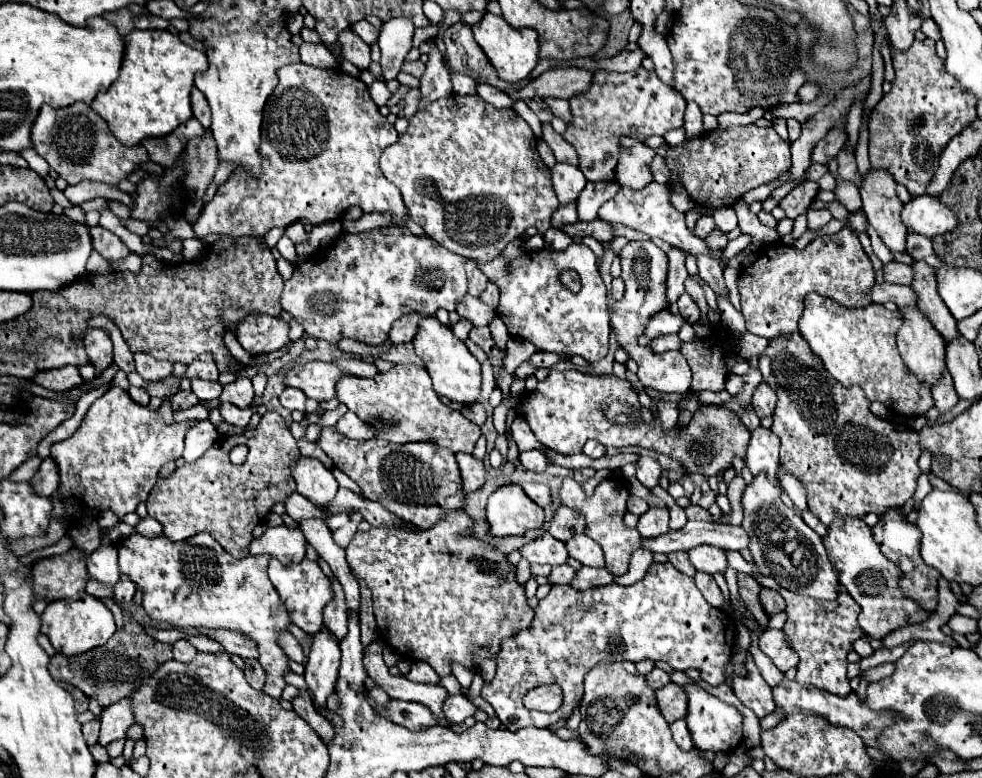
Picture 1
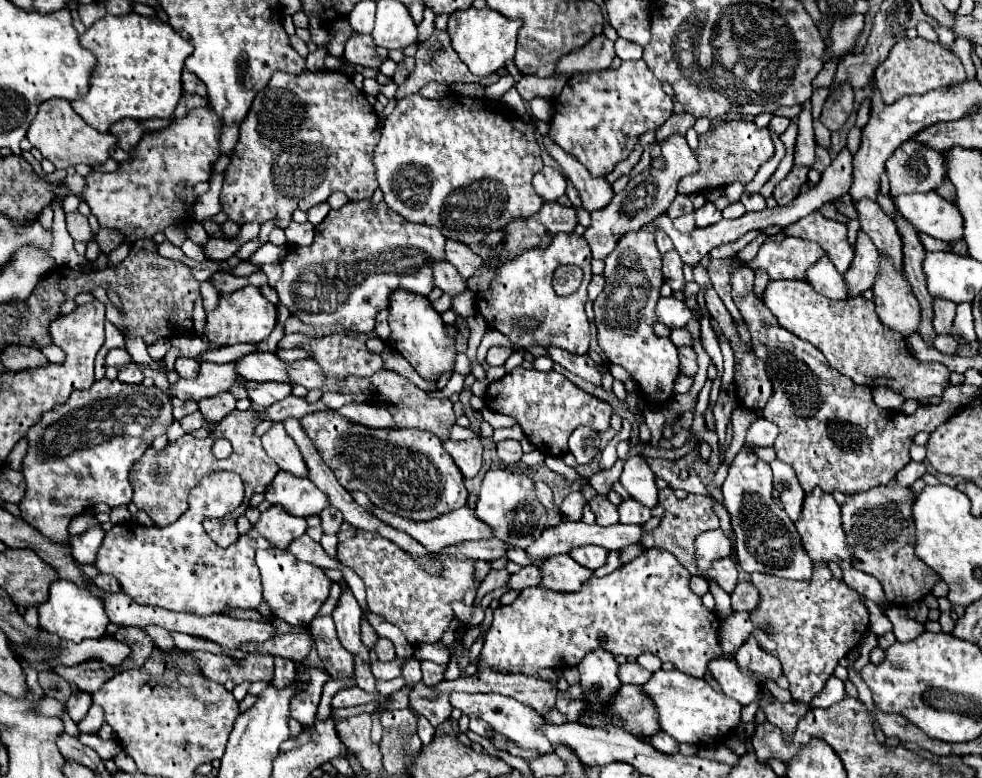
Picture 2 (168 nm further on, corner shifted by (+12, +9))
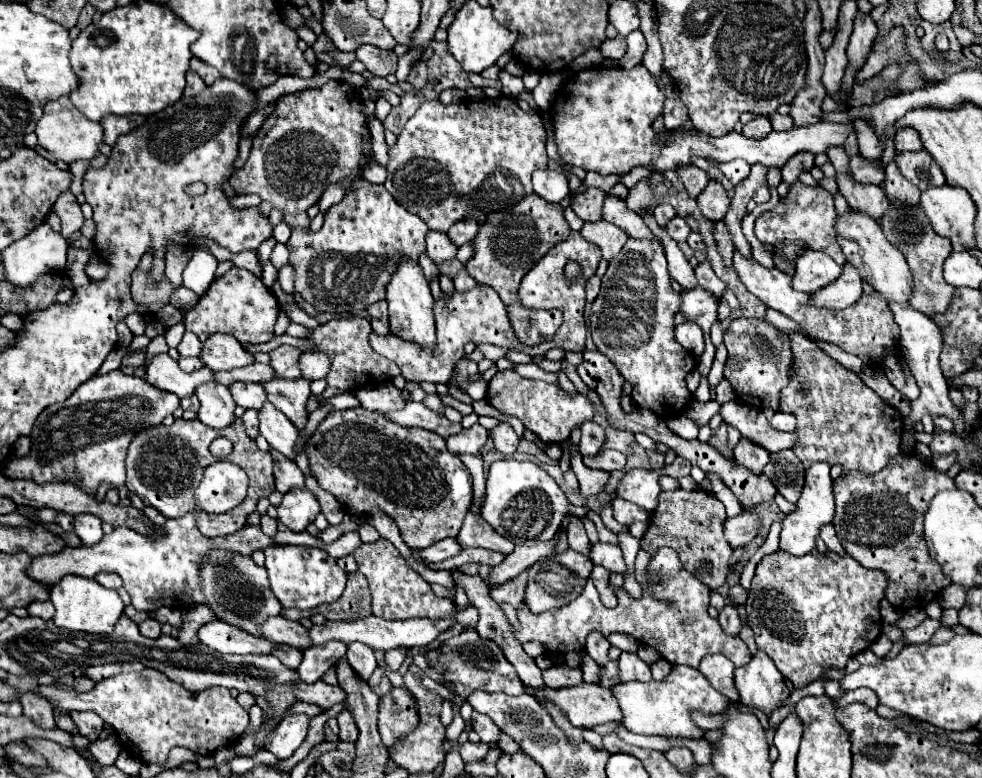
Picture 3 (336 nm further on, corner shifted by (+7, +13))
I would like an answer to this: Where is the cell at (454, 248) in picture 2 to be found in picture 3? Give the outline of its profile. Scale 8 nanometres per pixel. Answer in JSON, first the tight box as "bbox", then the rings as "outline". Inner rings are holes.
{"bbox":[448,220,478,246],"outline":[[[460,220],[460,224],[454,224],[448,230],[448,236],[456,246],[462,246],[462,244],[472,242],[476,232],[478,232],[478,222],[476,220]]]}

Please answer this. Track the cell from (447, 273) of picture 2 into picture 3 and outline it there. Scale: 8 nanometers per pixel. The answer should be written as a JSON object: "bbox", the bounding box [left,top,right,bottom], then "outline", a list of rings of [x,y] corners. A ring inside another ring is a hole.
{"bbox":[426,230,458,264],"outline":[[[436,230],[428,232],[428,236],[426,236],[426,252],[436,264],[456,258],[456,250],[458,250],[456,244],[452,244],[452,240],[448,240],[446,232],[436,232]]]}

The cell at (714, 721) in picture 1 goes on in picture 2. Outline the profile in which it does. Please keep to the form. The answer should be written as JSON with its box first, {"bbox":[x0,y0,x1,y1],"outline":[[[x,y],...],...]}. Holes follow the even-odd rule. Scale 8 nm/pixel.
{"bbox":[643,670,741,744],"outline":[[[657,670],[643,686],[643,692],[653,700],[659,710],[659,726],[677,742],[689,744],[713,744],[719,738],[729,736],[741,722],[741,704],[731,700],[723,692],[715,692],[705,680],[687,676],[679,670]]]}

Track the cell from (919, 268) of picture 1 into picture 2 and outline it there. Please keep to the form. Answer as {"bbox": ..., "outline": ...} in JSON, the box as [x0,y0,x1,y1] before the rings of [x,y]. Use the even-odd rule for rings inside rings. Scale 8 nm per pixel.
{"bbox":[855,200,903,274],"outline":[[[873,200],[855,202],[859,212],[861,230],[867,232],[881,254],[887,254],[891,264],[903,274],[903,240],[899,238],[899,230],[895,222],[881,210],[881,206]]]}

